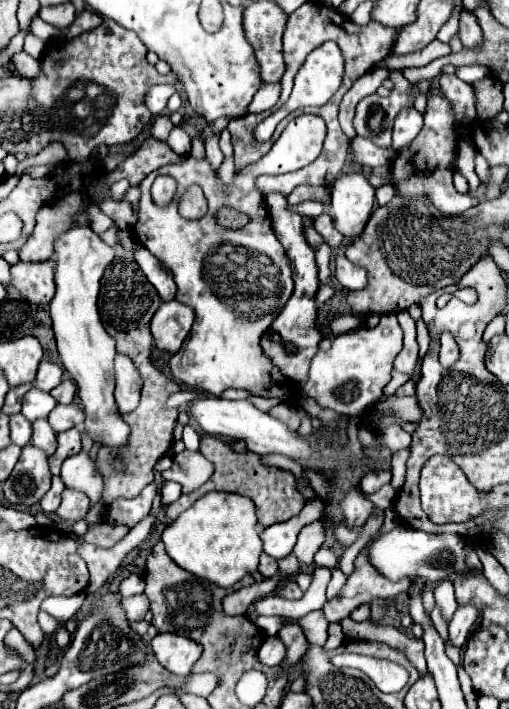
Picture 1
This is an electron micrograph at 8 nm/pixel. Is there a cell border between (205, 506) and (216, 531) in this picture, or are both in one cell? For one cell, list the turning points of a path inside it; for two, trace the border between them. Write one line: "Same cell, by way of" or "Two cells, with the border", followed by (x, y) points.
Same cell, by way of (210, 519)

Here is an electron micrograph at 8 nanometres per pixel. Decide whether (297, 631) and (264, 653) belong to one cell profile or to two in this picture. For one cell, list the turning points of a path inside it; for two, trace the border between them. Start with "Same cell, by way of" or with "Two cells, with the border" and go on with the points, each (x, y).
Two cells, with the border (278, 635), (280, 636), (282, 643), (286, 646), (286, 660), (284, 661), (283, 666)

